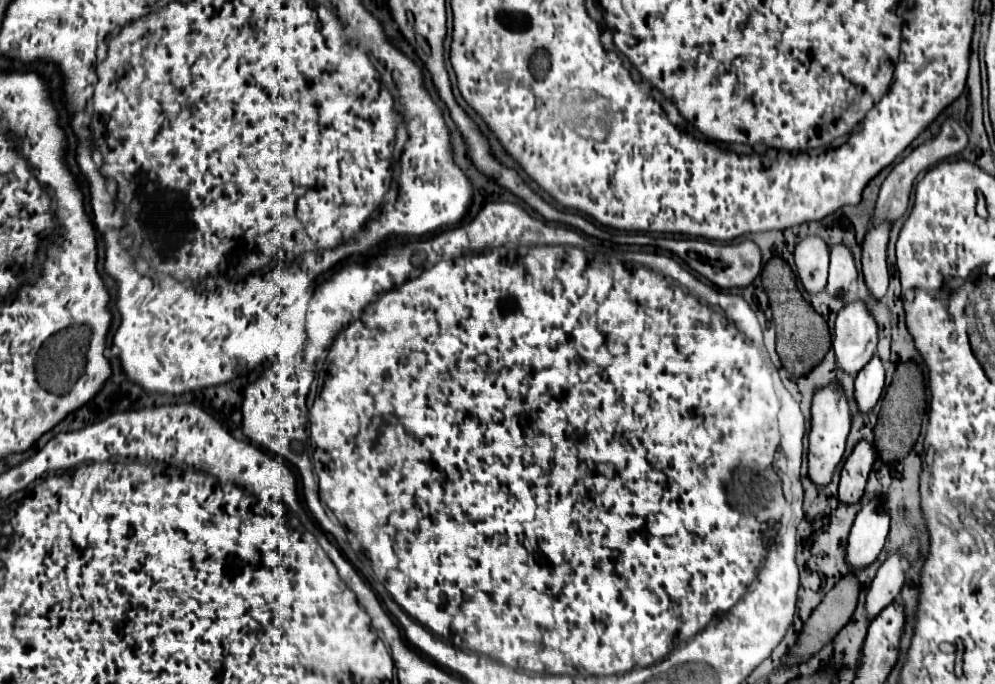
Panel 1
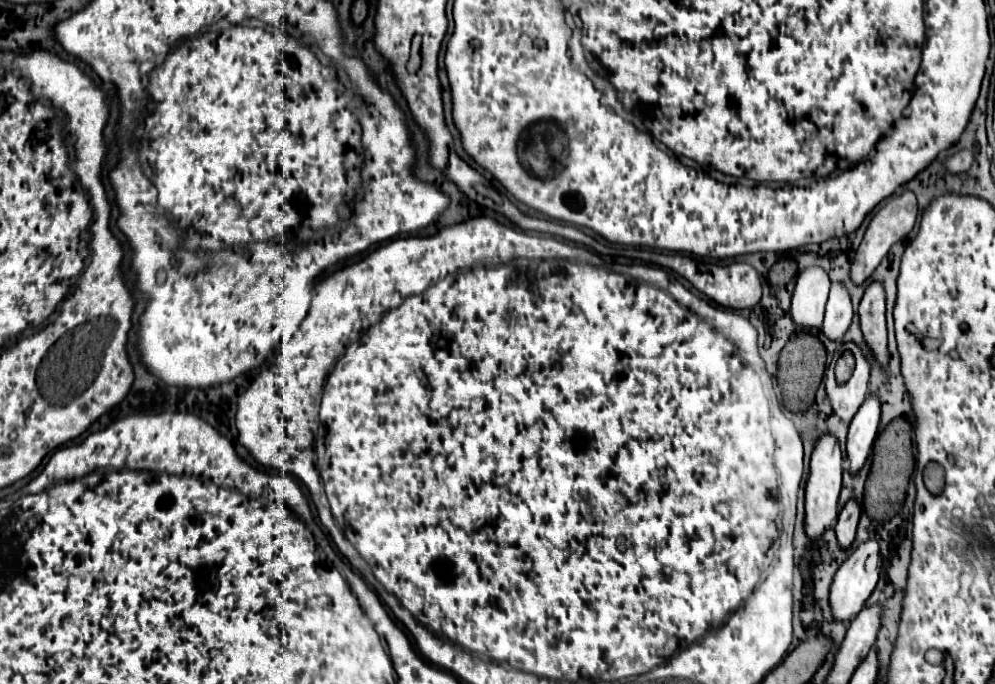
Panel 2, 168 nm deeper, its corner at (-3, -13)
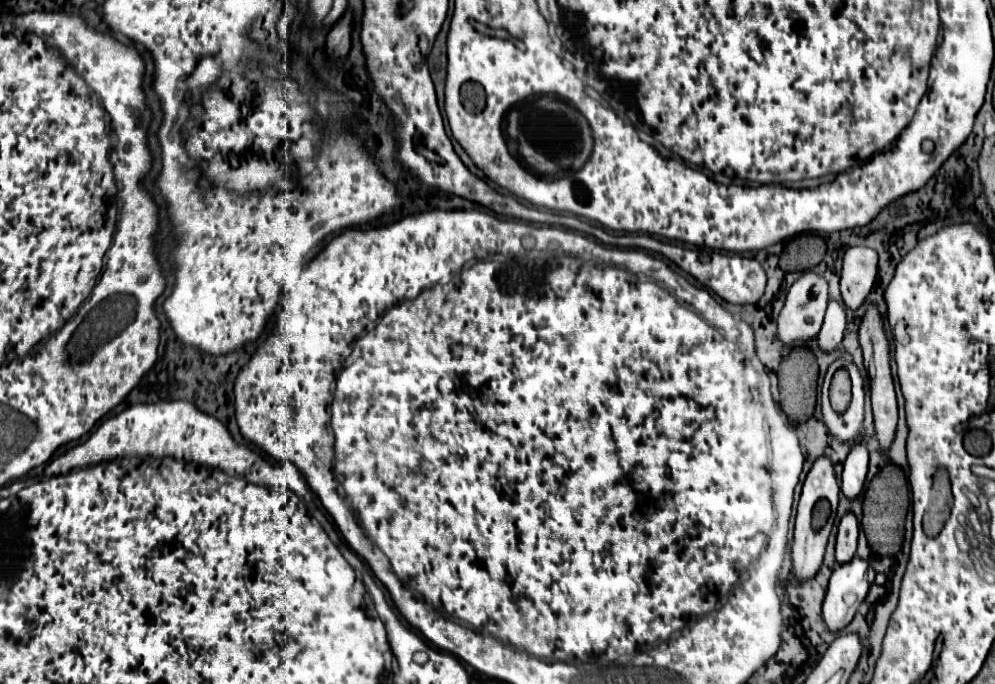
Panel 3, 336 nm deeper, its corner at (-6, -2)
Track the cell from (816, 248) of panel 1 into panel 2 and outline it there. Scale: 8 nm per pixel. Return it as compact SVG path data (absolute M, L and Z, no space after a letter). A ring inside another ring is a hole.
M809 267L799 273L791 297L791 319L803 329L819 329L829 295L829 277L821 267Z

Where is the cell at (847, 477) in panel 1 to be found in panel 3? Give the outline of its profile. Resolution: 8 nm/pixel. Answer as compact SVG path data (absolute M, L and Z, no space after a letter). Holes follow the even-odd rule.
M846 512L838 526L838 540L836 540L836 560L840 564L848 562L856 554L856 540L858 540L858 520L852 512Z

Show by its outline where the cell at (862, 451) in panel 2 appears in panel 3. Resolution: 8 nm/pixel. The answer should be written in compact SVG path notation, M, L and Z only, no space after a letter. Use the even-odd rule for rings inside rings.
M862 438L852 446L852 450L844 462L842 492L848 498L856 498L862 492L866 472L868 472L868 442Z

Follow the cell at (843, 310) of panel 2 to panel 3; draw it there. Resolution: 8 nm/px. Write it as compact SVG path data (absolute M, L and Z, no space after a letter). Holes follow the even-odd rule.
M830 300L828 302L828 310L826 310L826 318L822 324L822 330L818 334L818 344L822 350L832 352L834 348L840 346L842 336L844 336L844 328L846 328L848 320L846 320L846 310L844 304Z

